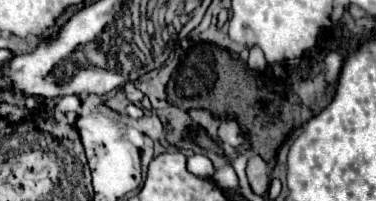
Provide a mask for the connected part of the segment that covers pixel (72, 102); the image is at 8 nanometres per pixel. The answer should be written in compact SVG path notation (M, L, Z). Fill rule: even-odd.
M68 95L60 98L60 100L56 102L54 110L56 110L58 114L68 114L68 112L74 112L74 110L78 110L78 106L80 105L81 102L76 95Z

